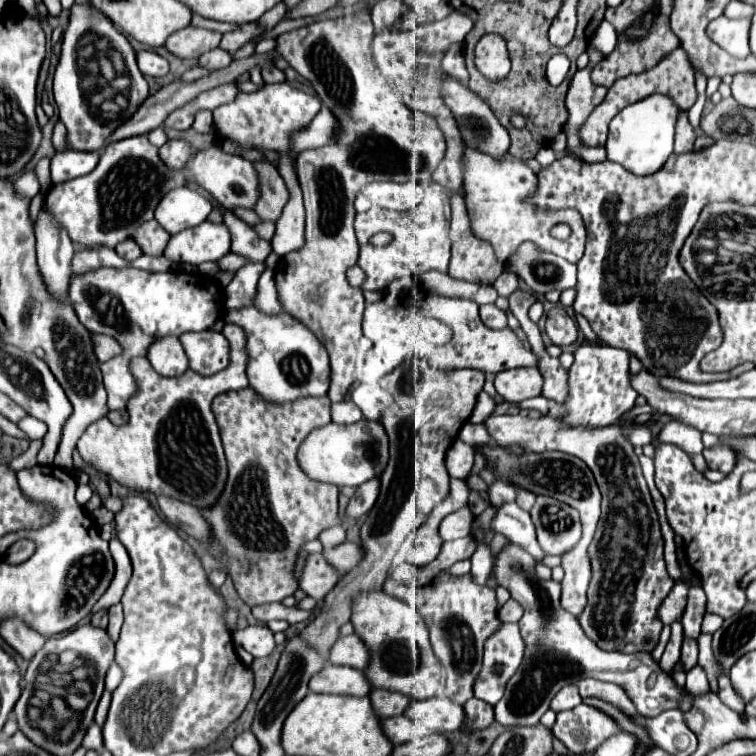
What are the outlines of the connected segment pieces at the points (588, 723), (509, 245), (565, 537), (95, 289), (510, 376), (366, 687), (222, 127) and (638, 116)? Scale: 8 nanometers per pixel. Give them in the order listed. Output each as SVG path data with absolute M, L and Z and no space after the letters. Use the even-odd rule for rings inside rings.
M581 703L569 711L557 713L553 735L567 745L571 753L595 751L607 737L619 733L619 723L601 713L601 709ZM557 731L557 733L555 733Z
M463 149L463 189L465 189L465 205L469 215L471 231L477 239L487 241L493 251L495 259L505 265L509 257L517 253L521 243L535 243L535 247L559 255L569 263L577 263L583 257L585 249L585 225L581 215L575 209L559 209L541 213L529 205L529 197L537 189L537 175L523 163L523 161L493 161L483 153L473 149ZM557 223L567 223L571 227L571 237L567 241L555 241L549 237L549 229Z
M537 495L533 509L529 511L533 525L537 527L537 541L547 555L565 553L581 537L579 513L547 495Z
M97 269L97 273L87 273L85 277L71 277L69 301L79 321L91 333L109 335L123 347L121 355L101 363L109 409L125 409L127 401L139 389L129 367L131 359L147 357L149 347L161 337L181 337L187 331L213 329L225 313L215 281L197 271L145 273L137 269Z
M517 367L495 375L497 393L511 403L537 397L541 393L541 373L537 367Z
M327 663L319 673L311 677L309 689L313 693L337 693L337 695L365 697L371 691L371 683L367 681L365 673L359 669Z
M275 83L263 85L255 93L239 93L231 103L221 105L213 111L213 123L221 139L235 139L247 149L263 147L273 151L289 151L289 133L309 125L313 115L321 109L321 101L293 85Z
M653 93L629 107L625 107L613 121L607 139L607 159L621 163L627 171L635 175L651 175L655 173L667 157L673 153L675 141L675 125L681 115L681 107L663 93Z

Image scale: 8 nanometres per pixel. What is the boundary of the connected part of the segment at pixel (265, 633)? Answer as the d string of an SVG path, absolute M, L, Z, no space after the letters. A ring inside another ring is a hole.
M253 625L245 627L233 633L233 641L239 643L245 651L249 651L253 657L267 657L275 649L273 631L265 625Z

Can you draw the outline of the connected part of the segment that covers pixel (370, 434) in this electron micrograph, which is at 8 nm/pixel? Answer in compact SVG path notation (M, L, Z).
M361 419L353 425L329 423L321 429L315 429L301 443L297 459L301 461L301 469L305 469L305 473L317 481L333 483L337 487L359 487L383 473L389 461L389 441L379 421Z

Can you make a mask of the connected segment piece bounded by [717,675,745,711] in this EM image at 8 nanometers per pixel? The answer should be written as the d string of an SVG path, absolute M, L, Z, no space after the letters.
M725 675L725 677L719 677L719 691L717 691L717 695L719 695L719 699L721 699L727 707L731 707L733 711L743 711L743 709L745 709L745 703L741 701L741 697L737 697L737 695L733 693L733 687L731 687L731 681L729 681L727 675Z

